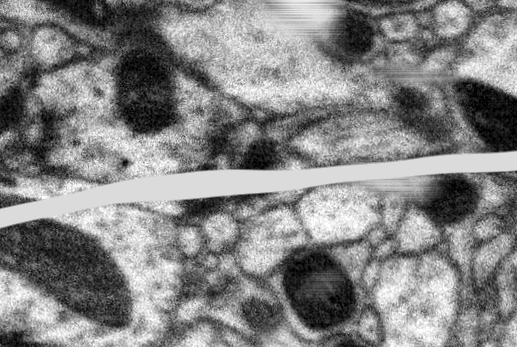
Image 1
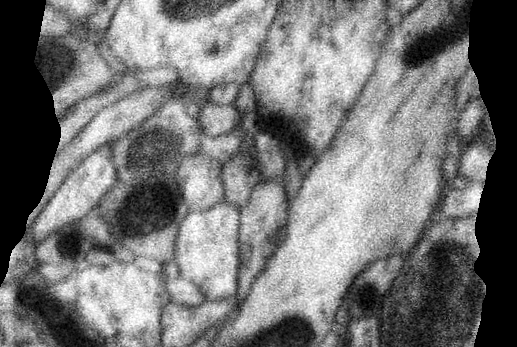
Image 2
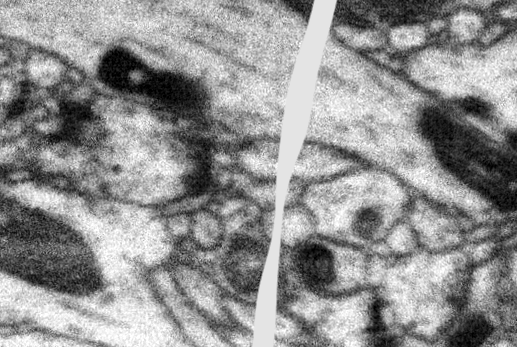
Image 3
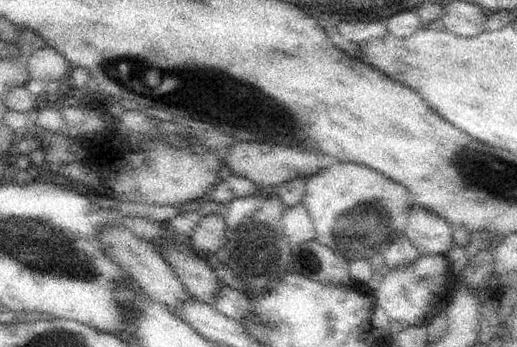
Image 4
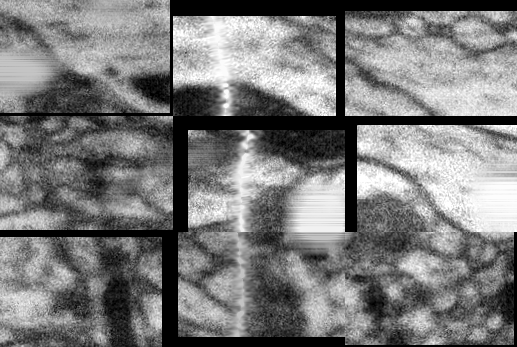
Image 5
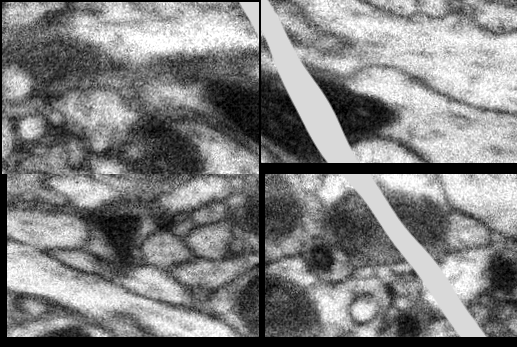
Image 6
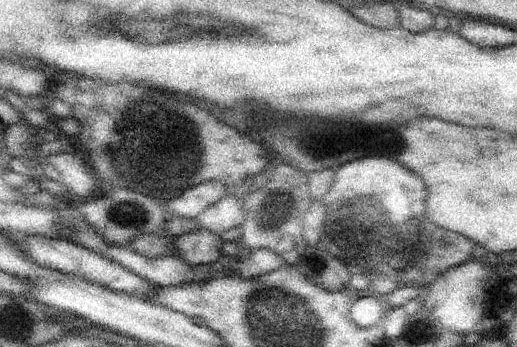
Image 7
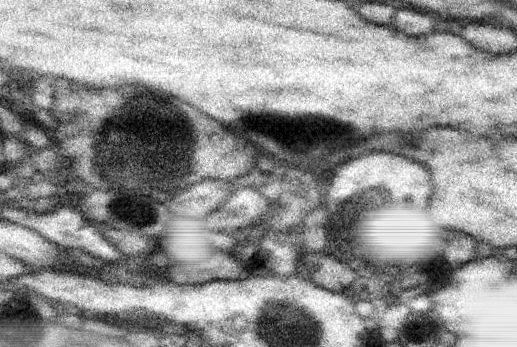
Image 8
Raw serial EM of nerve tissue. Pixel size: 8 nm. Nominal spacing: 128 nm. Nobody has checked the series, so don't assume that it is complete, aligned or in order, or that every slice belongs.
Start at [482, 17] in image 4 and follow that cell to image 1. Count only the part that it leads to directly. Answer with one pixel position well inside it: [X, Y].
[452, 20]

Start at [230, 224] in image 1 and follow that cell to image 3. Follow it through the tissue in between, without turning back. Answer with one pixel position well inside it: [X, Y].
[208, 230]

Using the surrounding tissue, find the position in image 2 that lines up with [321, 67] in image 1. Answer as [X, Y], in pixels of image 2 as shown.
[339, 255]

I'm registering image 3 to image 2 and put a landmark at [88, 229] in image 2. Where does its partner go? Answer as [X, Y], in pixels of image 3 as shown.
[353, 329]

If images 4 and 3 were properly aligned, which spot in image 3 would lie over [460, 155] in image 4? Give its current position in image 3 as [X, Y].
[471, 153]

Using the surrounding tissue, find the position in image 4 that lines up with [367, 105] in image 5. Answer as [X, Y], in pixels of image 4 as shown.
[376, 106]

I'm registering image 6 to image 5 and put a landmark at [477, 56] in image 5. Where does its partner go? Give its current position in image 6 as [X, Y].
[493, 36]

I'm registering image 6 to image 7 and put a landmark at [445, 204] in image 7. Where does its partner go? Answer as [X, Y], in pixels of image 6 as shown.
[465, 189]

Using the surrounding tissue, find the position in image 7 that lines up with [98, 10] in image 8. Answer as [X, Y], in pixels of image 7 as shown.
[98, 10]

